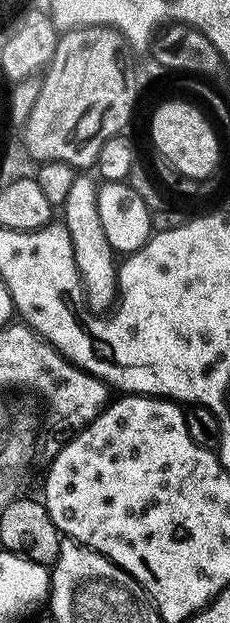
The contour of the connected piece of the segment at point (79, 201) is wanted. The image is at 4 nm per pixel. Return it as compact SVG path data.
M77 173L62 207L62 224L66 232L70 232L72 255L80 273L80 280L84 284L84 299L88 309L93 312L108 312L113 309L118 297L118 255L112 249L110 240L106 240L102 219L98 217L99 191L97 179L91 173Z

